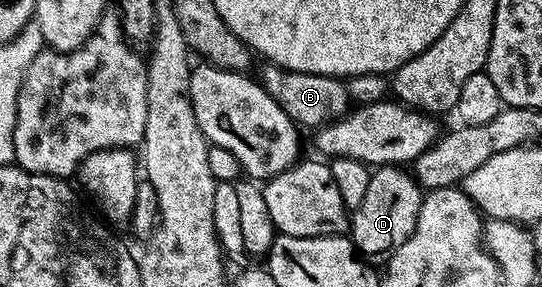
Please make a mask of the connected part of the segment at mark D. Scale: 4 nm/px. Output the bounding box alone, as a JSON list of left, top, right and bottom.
[351,165,423,266]

